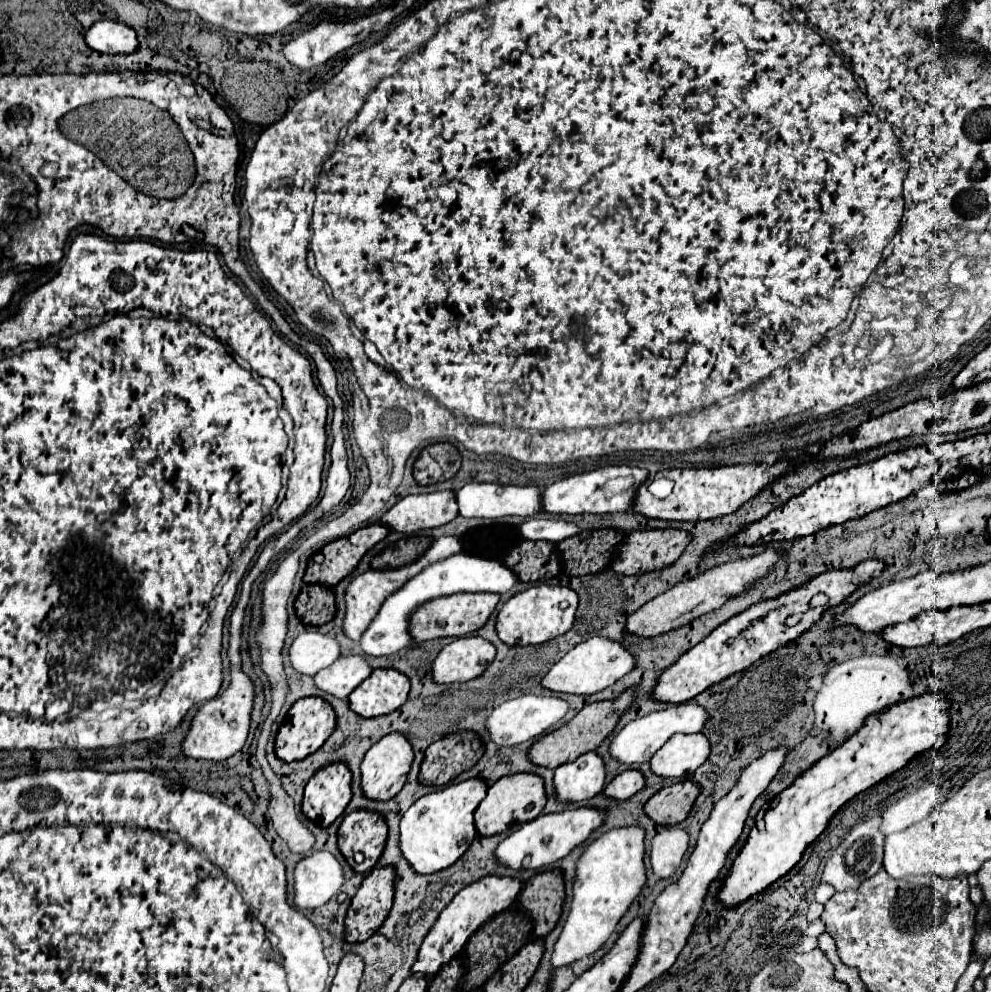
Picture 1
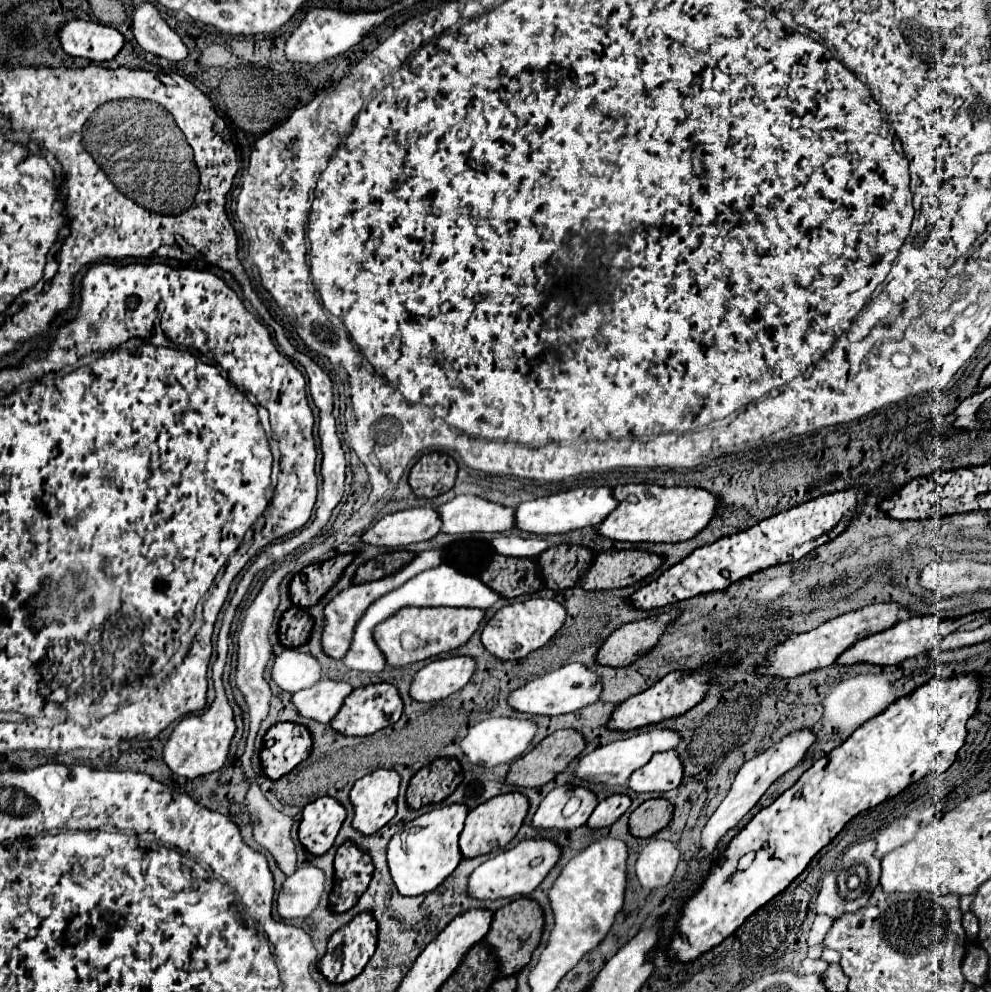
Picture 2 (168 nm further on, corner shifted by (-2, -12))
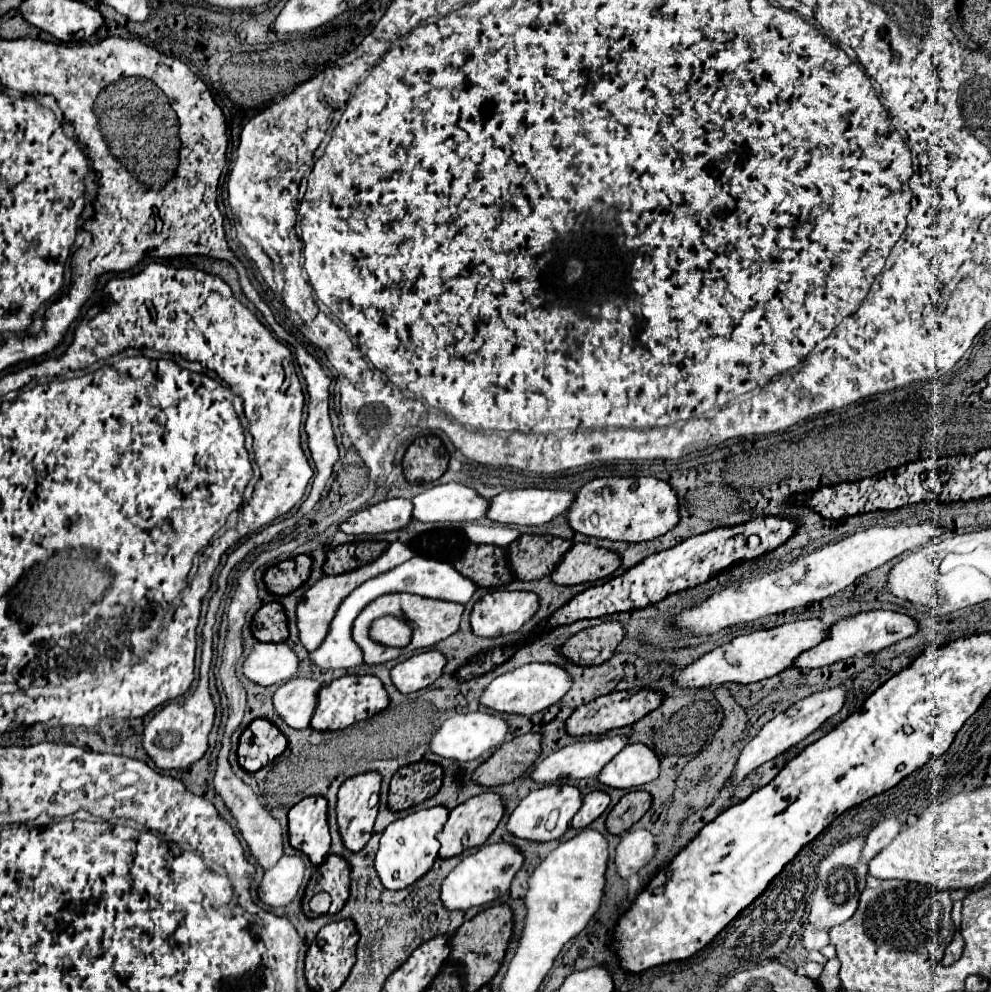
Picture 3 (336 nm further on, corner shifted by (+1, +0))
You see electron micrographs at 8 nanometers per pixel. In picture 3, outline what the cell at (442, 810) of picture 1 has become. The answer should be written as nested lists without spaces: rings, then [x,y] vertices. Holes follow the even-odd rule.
[[[436,805],[430,809],[420,809],[416,813],[410,813],[402,819],[396,819],[390,823],[380,839],[380,849],[376,853],[376,871],[380,875],[380,881],[388,889],[406,889],[408,885],[416,883],[420,877],[424,877],[440,851],[440,841],[436,835],[444,829],[448,821],[450,809],[444,805]]]

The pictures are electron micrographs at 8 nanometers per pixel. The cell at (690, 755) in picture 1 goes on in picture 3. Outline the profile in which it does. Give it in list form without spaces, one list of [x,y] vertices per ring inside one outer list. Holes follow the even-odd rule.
[[[634,743],[628,745],[626,751],[620,751],[620,755],[616,755],[608,767],[604,767],[604,771],[600,771],[598,781],[608,785],[608,787],[618,787],[618,789],[630,789],[630,787],[640,787],[644,783],[654,781],[660,775],[660,757],[656,755],[654,749],[650,749],[644,743]]]

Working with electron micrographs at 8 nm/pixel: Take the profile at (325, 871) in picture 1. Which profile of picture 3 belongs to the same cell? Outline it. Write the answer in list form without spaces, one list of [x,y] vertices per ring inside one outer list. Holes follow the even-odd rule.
[[[284,855],[276,867],[264,873],[264,879],[258,889],[258,897],[264,905],[270,907],[286,907],[300,891],[304,879],[304,861],[296,857]]]

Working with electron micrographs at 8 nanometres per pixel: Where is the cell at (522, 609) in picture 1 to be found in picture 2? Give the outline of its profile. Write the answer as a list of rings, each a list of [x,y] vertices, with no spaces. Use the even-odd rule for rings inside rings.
[[[527,599],[521,603],[513,603],[501,607],[485,625],[481,633],[481,643],[487,651],[491,651],[499,659],[521,659],[527,653],[543,647],[563,625],[565,609],[561,603],[553,599]]]

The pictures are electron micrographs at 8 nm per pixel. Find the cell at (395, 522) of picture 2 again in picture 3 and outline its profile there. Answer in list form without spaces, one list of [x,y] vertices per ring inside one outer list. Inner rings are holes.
[[[386,499],[352,515],[340,525],[340,529],[350,535],[376,535],[398,531],[410,521],[412,503],[408,499]]]

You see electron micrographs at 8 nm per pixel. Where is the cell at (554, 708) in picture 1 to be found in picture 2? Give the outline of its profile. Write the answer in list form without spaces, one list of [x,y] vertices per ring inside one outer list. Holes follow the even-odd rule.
[[[493,717],[485,719],[481,723],[475,723],[469,733],[459,741],[461,751],[469,759],[471,765],[481,765],[481,767],[495,767],[503,763],[513,763],[519,759],[531,745],[531,739],[535,737],[535,723],[527,719],[515,719],[515,717]]]

